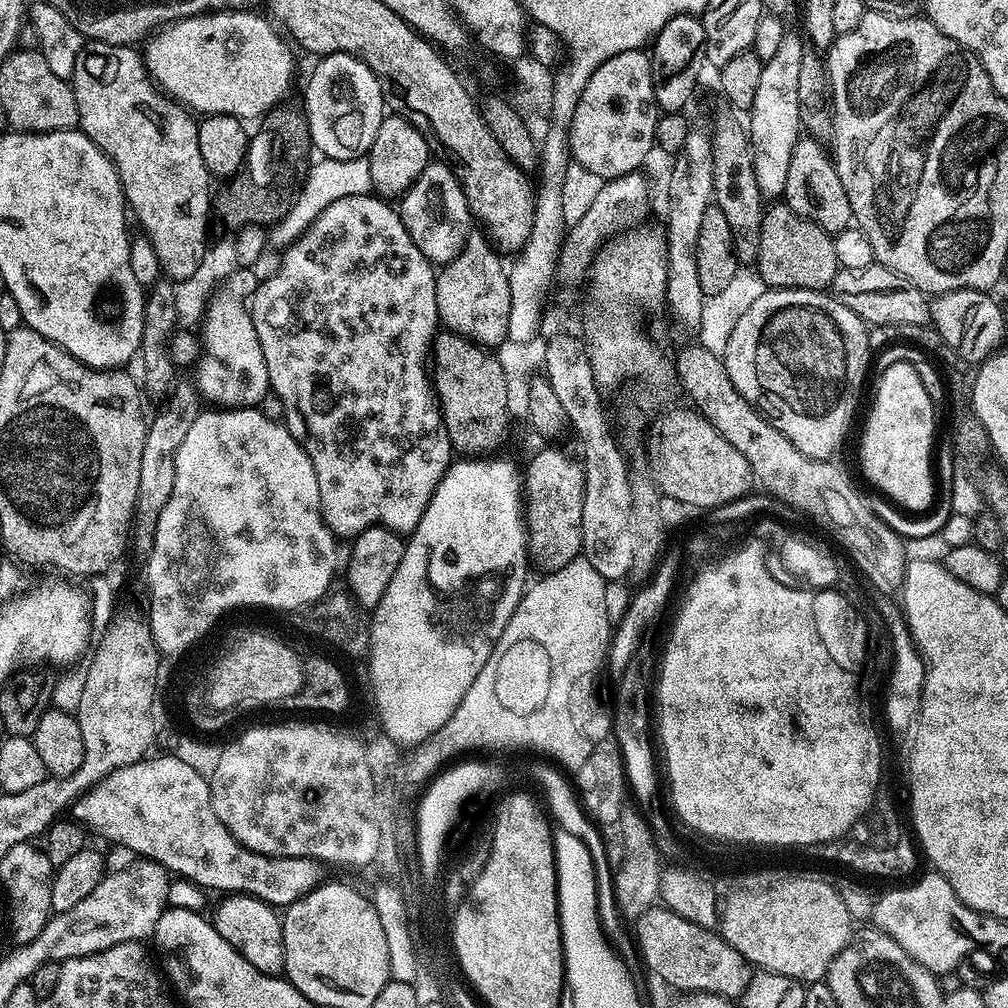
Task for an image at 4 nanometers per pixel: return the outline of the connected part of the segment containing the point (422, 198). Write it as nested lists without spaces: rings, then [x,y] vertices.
[[[443,162],[427,164],[399,201],[398,211],[410,238],[414,238],[414,246],[422,250],[433,266],[443,266],[458,258],[462,246],[466,246],[466,238],[474,230],[474,217],[468,209],[464,187]]]

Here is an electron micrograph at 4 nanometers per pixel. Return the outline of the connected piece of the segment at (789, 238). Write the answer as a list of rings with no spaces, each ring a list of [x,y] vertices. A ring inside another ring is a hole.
[[[776,202],[773,208],[769,207],[764,213],[760,223],[760,241],[758,242],[758,258],[756,259],[755,271],[760,271],[760,276],[765,280],[769,289],[774,288],[797,288],[798,290],[814,290],[822,292],[831,289],[834,282],[834,274],[839,270],[840,263],[834,254],[834,239],[822,226],[794,214],[788,205]]]

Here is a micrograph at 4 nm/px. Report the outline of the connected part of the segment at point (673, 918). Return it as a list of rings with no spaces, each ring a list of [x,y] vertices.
[[[647,908],[635,921],[634,928],[634,940],[645,969],[653,977],[661,976],[666,983],[673,984],[678,988],[676,990],[712,992],[718,996],[738,998],[752,981],[753,965],[744,960],[734,946],[727,944],[719,931],[698,926],[669,908]]]

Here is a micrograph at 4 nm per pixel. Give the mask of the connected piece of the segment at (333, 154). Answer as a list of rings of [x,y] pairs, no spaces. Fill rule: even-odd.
[[[345,52],[325,56],[304,88],[302,107],[308,113],[312,147],[321,157],[358,159],[367,157],[374,134],[384,121],[386,105],[378,78],[360,59]]]

